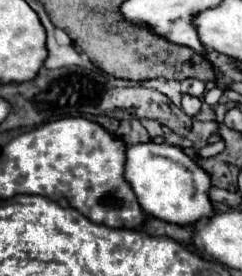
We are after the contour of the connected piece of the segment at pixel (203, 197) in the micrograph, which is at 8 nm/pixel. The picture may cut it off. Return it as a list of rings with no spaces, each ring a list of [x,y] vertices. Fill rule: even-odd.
[[[137,143],[127,147],[125,151],[125,181],[133,189],[141,209],[157,219],[175,225],[195,223],[203,217],[211,217],[213,207],[209,199],[211,181],[209,175],[195,165],[191,157],[187,157],[179,147],[167,143]]]

